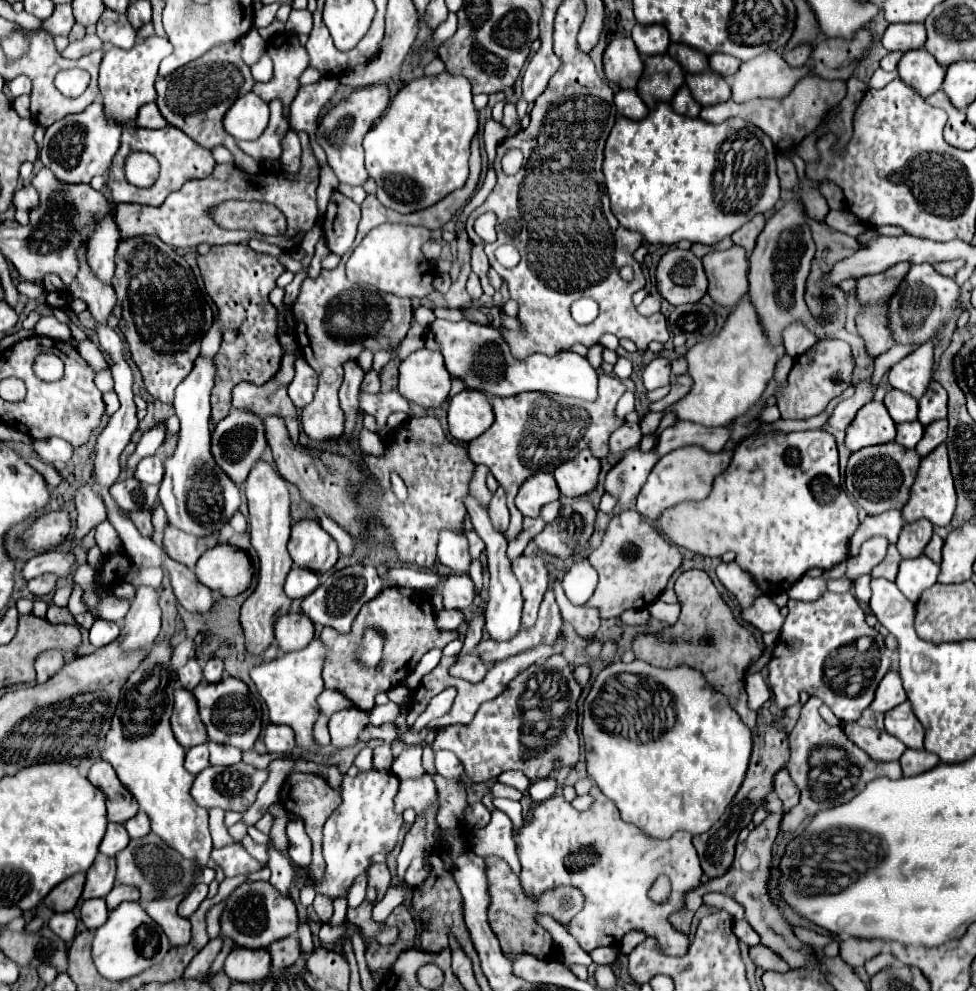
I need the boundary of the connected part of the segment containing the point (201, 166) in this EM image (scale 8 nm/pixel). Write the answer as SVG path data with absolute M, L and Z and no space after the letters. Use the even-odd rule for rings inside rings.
M166 125L158 131L150 131L150 129L142 129L142 127L124 127L122 145L120 145L118 153L114 155L114 161L112 161L108 179L106 179L106 187L112 195L112 201L116 201L116 203L144 203L144 205L156 207L156 205L162 205L164 199L172 191L180 189L186 179L190 181L190 179L202 179L202 177L210 175L214 165L216 165L216 161L214 161L210 149L198 145L194 139L190 139L186 133L182 133L180 129L176 129L172 125ZM130 151L148 151L150 155L154 155L160 161L162 175L156 181L156 185L152 185L150 189L140 189L140 187L134 187L126 181L122 165L124 165L124 159Z

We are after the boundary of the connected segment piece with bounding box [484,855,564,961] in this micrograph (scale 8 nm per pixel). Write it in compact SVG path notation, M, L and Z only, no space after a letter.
M486 855L486 877L488 877L488 893L492 897L490 903L490 927L494 929L496 937L500 939L500 947L504 957L518 957L518 955L534 955L538 959L554 959L556 957L556 943L552 939L552 935L536 921L536 915L550 915L558 921L558 909L556 909L556 901L560 901L560 897L564 897L564 893L560 891L560 887L550 889L546 893L542 893L538 899L532 899L530 895L524 893L522 883L518 879L518 875L512 871L512 867L496 855Z

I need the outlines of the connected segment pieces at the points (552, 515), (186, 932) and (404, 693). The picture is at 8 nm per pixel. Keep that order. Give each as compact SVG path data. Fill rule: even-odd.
M554 501L554 503L548 503L540 509L540 517L544 519L544 523L552 523L558 515L558 507L560 507L560 501Z
M186 893L170 899L154 899L144 903L146 913L164 929L172 945L184 945L184 941L190 939L190 921L178 915L178 905L184 897Z
M397 685L396 687L390 689L390 691L387 692L387 696L391 702L401 705L407 699L409 693L410 690L407 687L403 685Z

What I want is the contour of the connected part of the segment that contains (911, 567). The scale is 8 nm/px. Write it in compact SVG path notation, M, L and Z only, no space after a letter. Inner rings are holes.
M926 555L916 559L904 559L900 563L896 585L912 603L916 603L920 595L936 583L938 575L940 575L940 567L932 563Z

